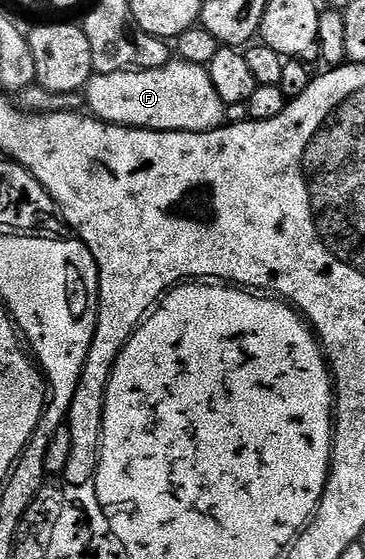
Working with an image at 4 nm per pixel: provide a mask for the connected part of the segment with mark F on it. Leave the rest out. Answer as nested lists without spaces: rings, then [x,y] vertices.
[[[172,61],[148,71],[118,71],[108,75],[91,76],[85,88],[85,96],[90,114],[102,119],[105,123],[116,123],[119,127],[144,127],[150,131],[214,131],[216,127],[224,126],[223,111],[225,104],[213,89],[211,72],[207,67],[196,63]]]

